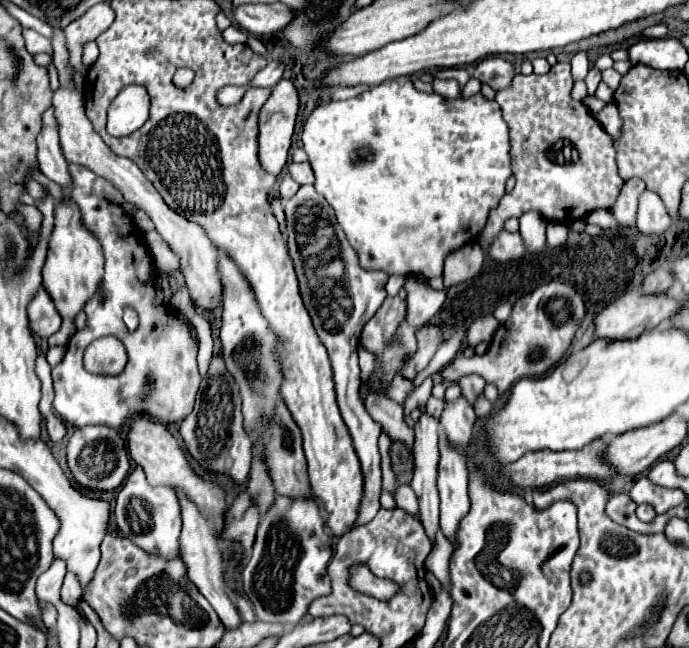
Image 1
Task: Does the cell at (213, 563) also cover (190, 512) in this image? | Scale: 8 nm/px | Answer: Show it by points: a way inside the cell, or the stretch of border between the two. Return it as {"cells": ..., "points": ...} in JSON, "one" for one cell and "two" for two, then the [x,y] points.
{"cells":"one","points":[[204,537]]}

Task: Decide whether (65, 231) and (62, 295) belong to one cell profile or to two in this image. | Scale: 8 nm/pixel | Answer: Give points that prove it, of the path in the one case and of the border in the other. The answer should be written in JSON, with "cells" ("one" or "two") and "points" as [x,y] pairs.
{"cells":"one","points":[[57,292]]}

